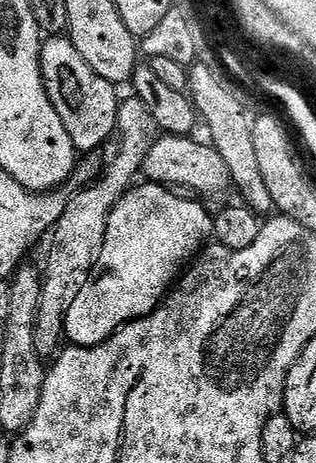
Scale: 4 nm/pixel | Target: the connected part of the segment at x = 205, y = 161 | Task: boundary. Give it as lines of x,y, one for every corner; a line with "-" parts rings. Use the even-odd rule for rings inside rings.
160,135
151,145
149,154
145,154
142,175
150,183
161,184
172,190
186,190
200,197
219,196
226,188
230,189
231,175
225,162
221,162
221,154
217,154
217,150
212,148
210,143
203,141
202,144
195,139
191,136

